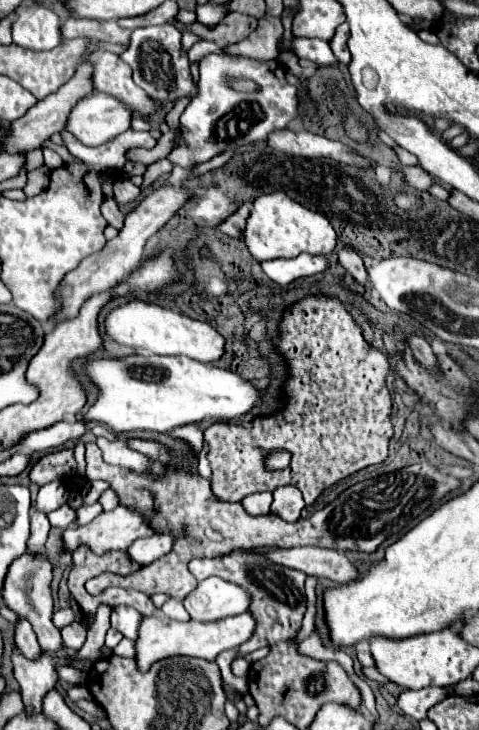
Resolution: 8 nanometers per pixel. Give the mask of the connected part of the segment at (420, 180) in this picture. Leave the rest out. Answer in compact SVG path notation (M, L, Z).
M420 165L404 167L404 177L406 177L410 187L420 189L420 191L426 191L426 189L430 189L434 185L434 177L428 171L424 171Z

